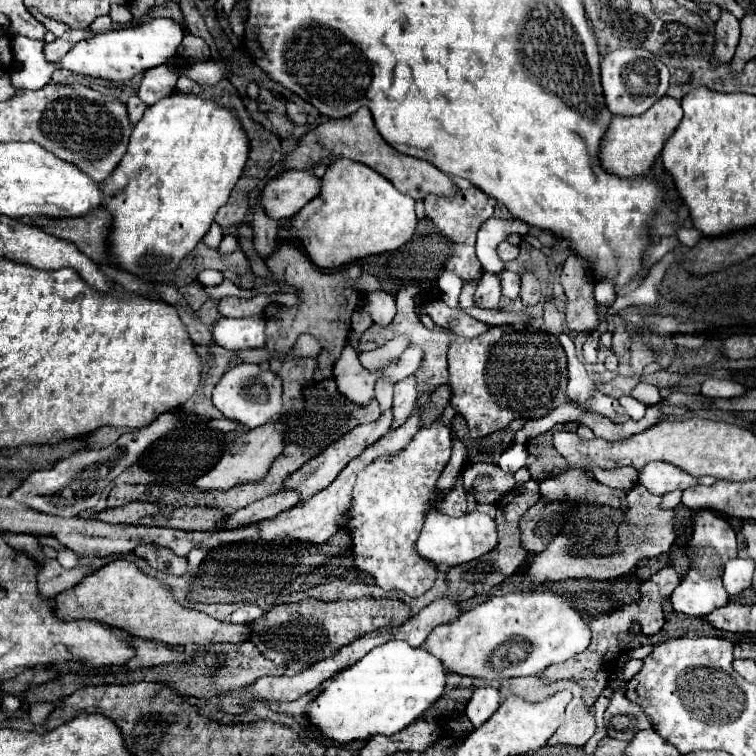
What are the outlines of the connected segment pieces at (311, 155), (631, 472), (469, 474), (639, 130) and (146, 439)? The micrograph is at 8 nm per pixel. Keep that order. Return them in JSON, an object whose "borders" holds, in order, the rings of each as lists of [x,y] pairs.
{"borders":[[[[360,107],[354,115],[348,115],[344,119],[328,119],[328,121],[320,123],[316,129],[304,133],[298,139],[296,147],[280,163],[280,167],[282,167],[280,173],[294,171],[294,169],[312,169],[320,161],[330,161],[332,157],[346,157],[346,159],[360,161],[360,163],[372,167],[374,171],[384,175],[388,181],[392,181],[392,185],[398,191],[406,193],[414,199],[424,199],[424,195],[428,195],[428,193],[442,195],[442,197],[450,197],[454,193],[454,181],[446,173],[442,173],[438,167],[434,167],[428,161],[408,157],[408,155],[396,151],[394,147],[390,147],[378,133],[378,129],[374,127],[374,119],[372,119],[372,113],[368,107]]],[[[592,467],[590,469],[594,479],[614,487],[614,489],[628,489],[638,481],[638,471],[634,467],[618,467],[618,469],[600,469],[600,467]]],[[[488,463],[468,465],[462,471],[462,479],[466,493],[480,505],[494,505],[516,487],[514,475]]],[[[664,95],[660,97],[646,113],[642,115],[632,115],[632,117],[624,117],[624,115],[614,115],[612,121],[610,121],[610,127],[608,127],[608,133],[604,137],[604,143],[602,143],[602,151],[600,151],[600,159],[602,165],[614,173],[614,175],[620,175],[620,177],[636,177],[636,175],[644,175],[656,155],[662,151],[664,147],[664,141],[672,135],[672,131],[678,127],[682,119],[682,107],[680,107],[680,101],[670,97],[670,95]]],[[[164,413],[160,415],[152,425],[132,431],[132,433],[124,433],[116,443],[102,447],[102,449],[84,449],[78,453],[72,453],[70,457],[58,461],[52,469],[42,469],[42,471],[34,471],[26,477],[26,481],[10,493],[10,497],[30,509],[38,509],[38,511],[46,511],[50,513],[50,505],[54,507],[54,513],[50,515],[60,515],[60,517],[74,517],[84,509],[90,509],[98,503],[102,491],[128,467],[132,467],[134,463],[138,463],[140,455],[146,451],[146,447],[150,447],[156,439],[160,439],[160,435],[168,433],[174,423],[176,423],[176,413]]]]}

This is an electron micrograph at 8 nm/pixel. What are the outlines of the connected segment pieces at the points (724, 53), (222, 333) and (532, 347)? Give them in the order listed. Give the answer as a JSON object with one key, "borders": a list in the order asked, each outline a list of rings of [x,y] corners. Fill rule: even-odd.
{"borders":[[[[720,7],[720,19],[716,21],[716,49],[714,55],[718,61],[730,61],[740,37],[740,21],[724,7]]],[[[262,315],[242,319],[222,317],[212,329],[212,337],[221,347],[235,352],[263,348],[266,345],[266,323]]],[[[500,325],[490,327],[486,333],[466,339],[456,337],[448,351],[448,373],[452,387],[452,405],[464,415],[472,437],[486,437],[494,431],[504,429],[514,419],[540,419],[562,403],[568,403],[566,383],[568,365],[564,347],[552,333],[522,325]]]]}

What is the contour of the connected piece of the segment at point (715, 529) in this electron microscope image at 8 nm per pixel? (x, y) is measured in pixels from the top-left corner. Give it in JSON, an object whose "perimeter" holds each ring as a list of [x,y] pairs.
{"perimeter":[[[698,511],[694,517],[694,535],[688,543],[686,555],[690,559],[690,571],[682,583],[670,595],[672,607],[678,613],[692,617],[704,617],[718,607],[728,605],[728,593],[722,587],[722,571],[730,559],[736,559],[736,533],[734,529],[712,511]]]}

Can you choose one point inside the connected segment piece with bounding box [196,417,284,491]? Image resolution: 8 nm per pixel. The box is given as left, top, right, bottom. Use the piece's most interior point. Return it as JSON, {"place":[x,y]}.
{"place":[250,457]}

